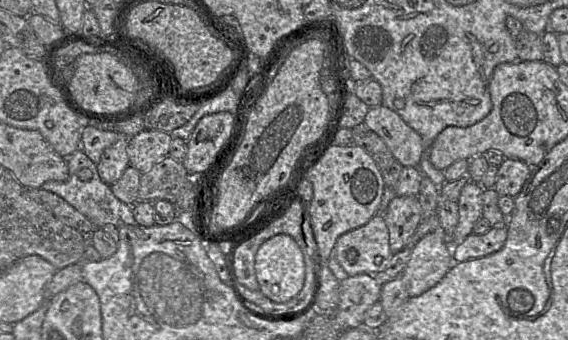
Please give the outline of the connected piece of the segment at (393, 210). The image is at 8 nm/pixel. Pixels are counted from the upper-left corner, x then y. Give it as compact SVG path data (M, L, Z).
M395 196L385 211L384 221L389 232L391 252L397 253L408 241L422 221L422 208L417 196Z

